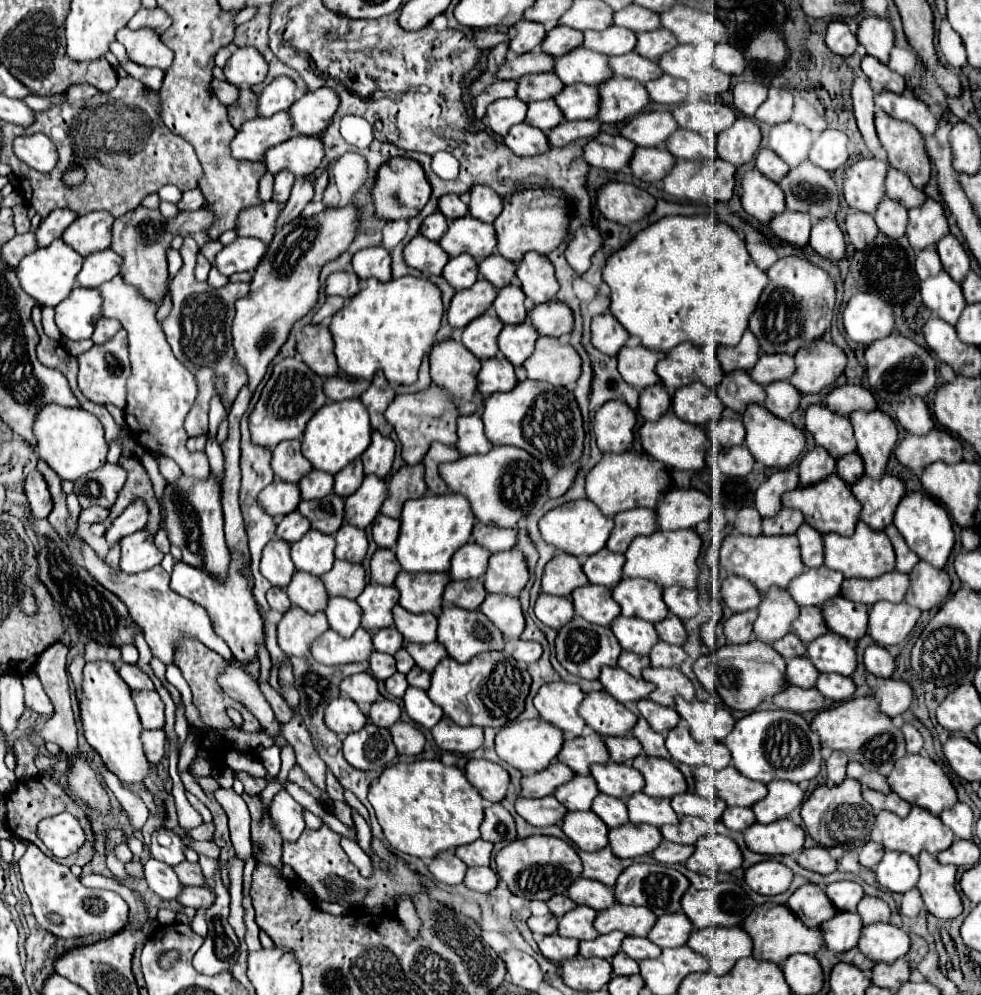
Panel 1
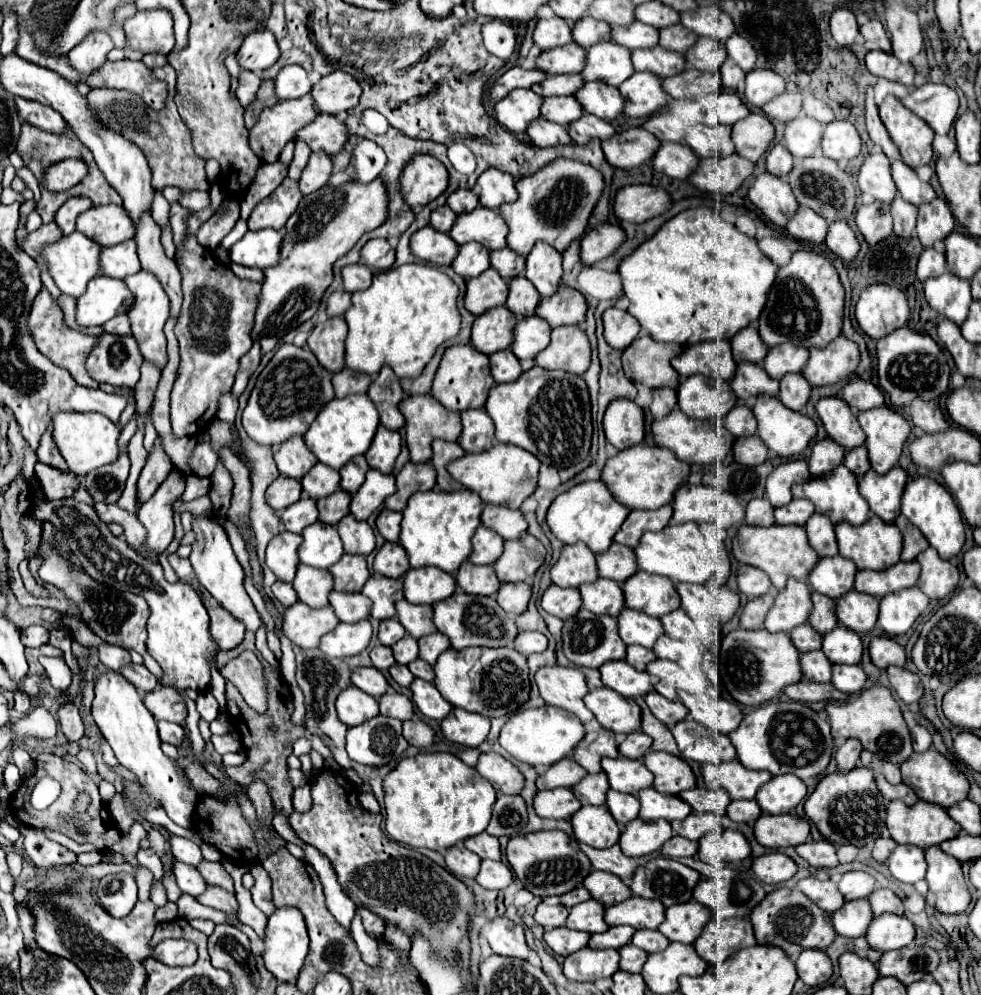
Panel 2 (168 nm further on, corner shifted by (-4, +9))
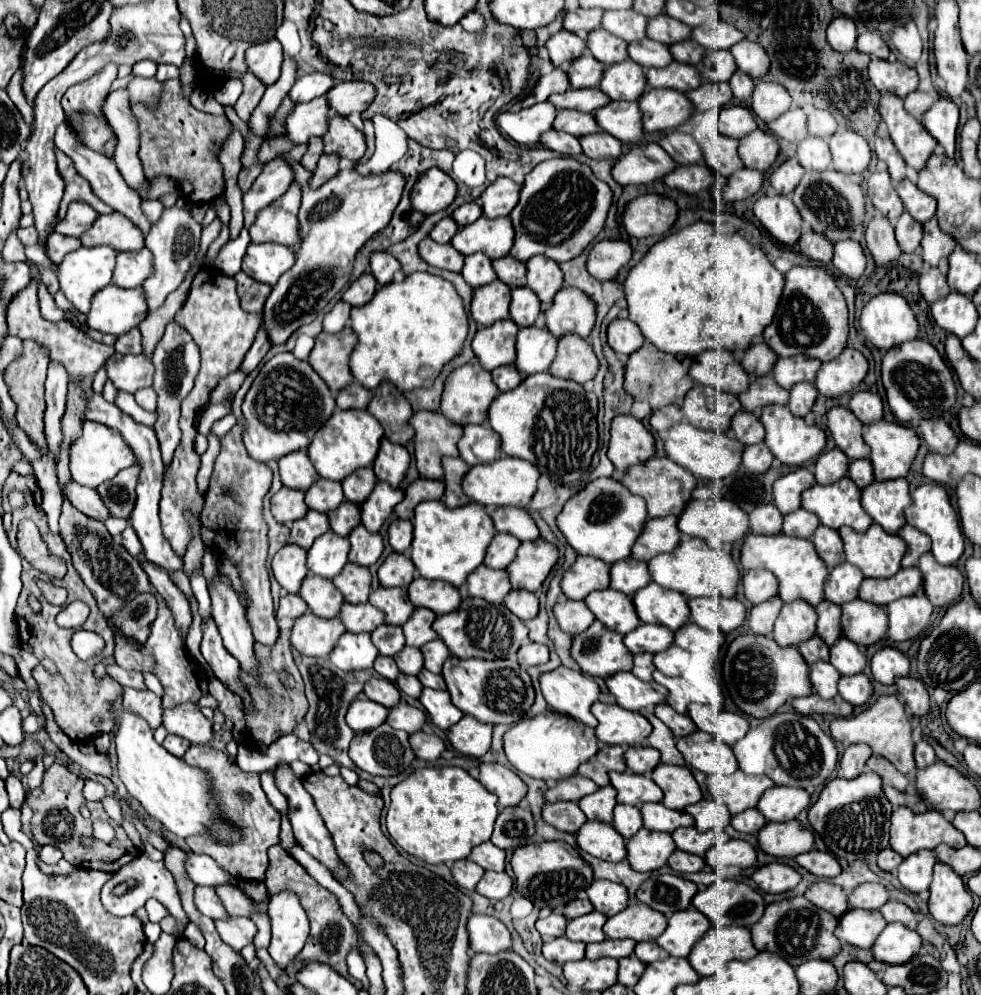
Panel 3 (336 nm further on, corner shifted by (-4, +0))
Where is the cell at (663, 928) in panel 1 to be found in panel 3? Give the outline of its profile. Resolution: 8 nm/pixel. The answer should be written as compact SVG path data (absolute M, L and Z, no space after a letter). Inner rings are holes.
M696 908L680 910L672 914L672 918L668 920L668 928L656 942L666 952L670 952L670 956L686 958L692 946L708 932L710 926L712 924L708 922L708 918L704 918L704 914L700 914Z

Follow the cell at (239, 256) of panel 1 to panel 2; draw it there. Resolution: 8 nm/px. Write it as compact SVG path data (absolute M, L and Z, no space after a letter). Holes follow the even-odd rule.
M274 229L248 231L240 241L236 241L230 249L232 263L246 267L274 267L278 263L282 235Z

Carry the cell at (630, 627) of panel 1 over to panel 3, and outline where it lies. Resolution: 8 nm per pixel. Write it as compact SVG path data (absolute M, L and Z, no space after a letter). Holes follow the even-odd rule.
M640 624L636 630L624 636L624 642L632 654L658 654L674 644L674 632L656 624Z

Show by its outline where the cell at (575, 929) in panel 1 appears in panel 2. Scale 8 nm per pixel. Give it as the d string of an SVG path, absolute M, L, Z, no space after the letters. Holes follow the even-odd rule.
M596 899L574 905L570 909L566 927L586 933L604 933L608 929L608 925L604 923L604 905L600 905L600 901Z

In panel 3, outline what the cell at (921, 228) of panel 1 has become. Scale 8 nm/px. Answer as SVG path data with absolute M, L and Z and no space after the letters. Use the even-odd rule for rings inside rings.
M932 218L924 222L924 238L922 238L922 258L928 266L938 266L942 258L948 258L954 250L956 242L950 234L944 234L938 226L938 220Z

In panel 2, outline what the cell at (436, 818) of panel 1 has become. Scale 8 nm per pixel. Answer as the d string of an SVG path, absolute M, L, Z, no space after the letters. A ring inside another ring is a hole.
M418 753L416 757L402 759L386 777L384 777L384 805L386 805L386 833L404 845L426 847L434 851L446 851L448 847L482 833L492 817L492 805L496 801L496 791L488 779L460 761L452 753Z

